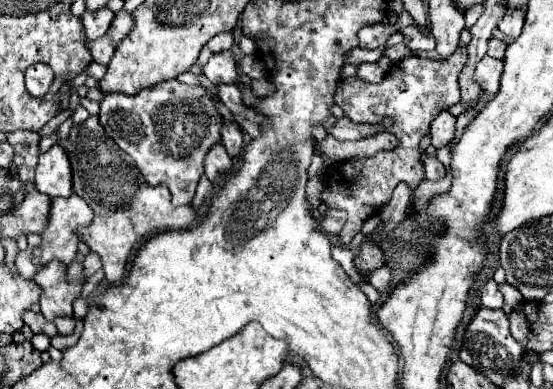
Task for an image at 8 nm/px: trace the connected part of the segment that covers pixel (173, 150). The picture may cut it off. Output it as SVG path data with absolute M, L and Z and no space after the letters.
M172 79L142 89L138 95L106 95L100 101L100 123L114 143L134 159L150 185L166 183L174 203L184 205L196 193L208 151L220 143L222 115L216 109L216 95L210 89Z

